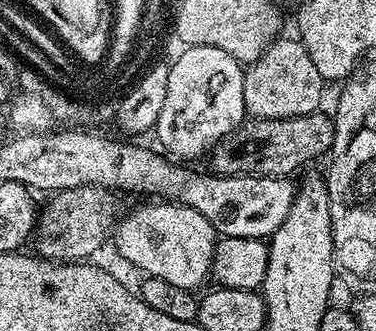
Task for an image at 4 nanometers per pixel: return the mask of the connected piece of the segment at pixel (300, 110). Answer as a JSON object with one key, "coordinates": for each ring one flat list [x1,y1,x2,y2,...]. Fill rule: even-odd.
{"coordinates":[[279,36,268,51,264,51,264,55,245,70,244,107,251,118,292,119,316,112,322,105,324,82,320,71,316,71,304,43,293,36,286,36]]}

